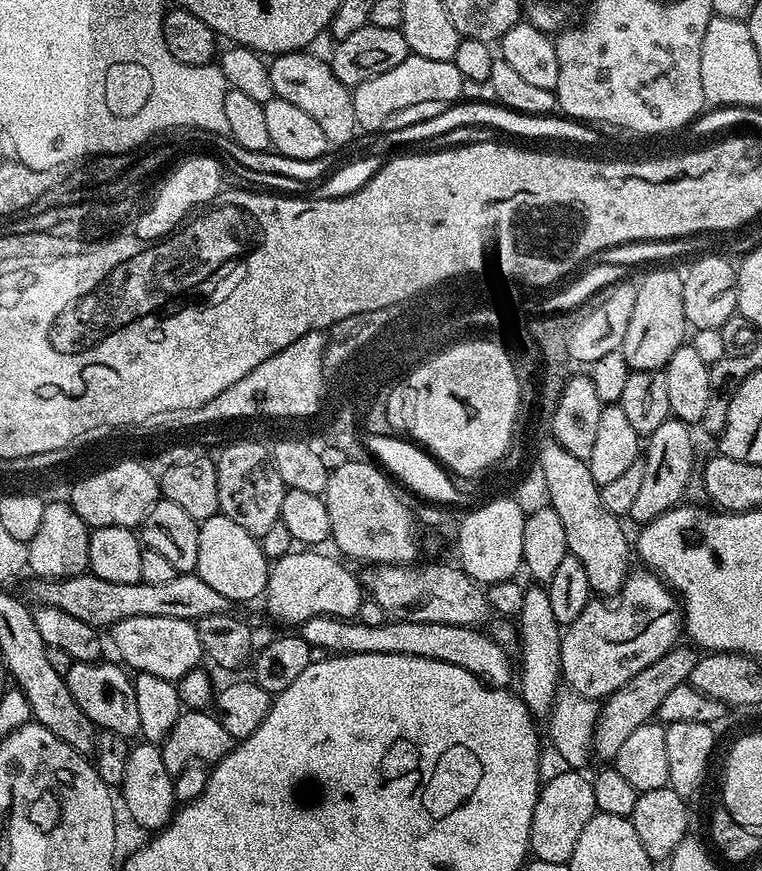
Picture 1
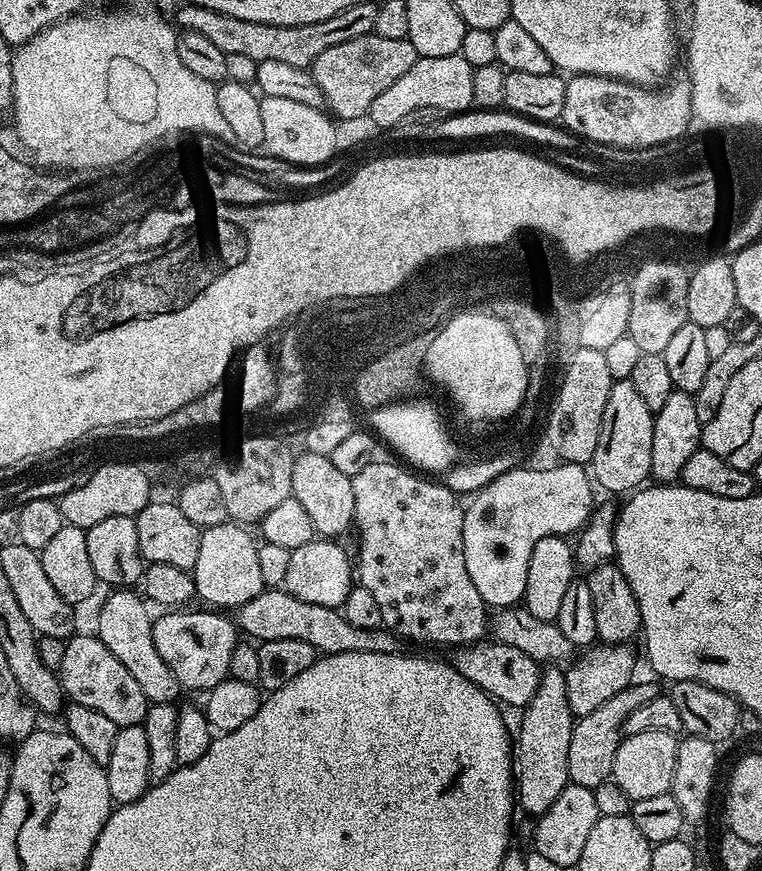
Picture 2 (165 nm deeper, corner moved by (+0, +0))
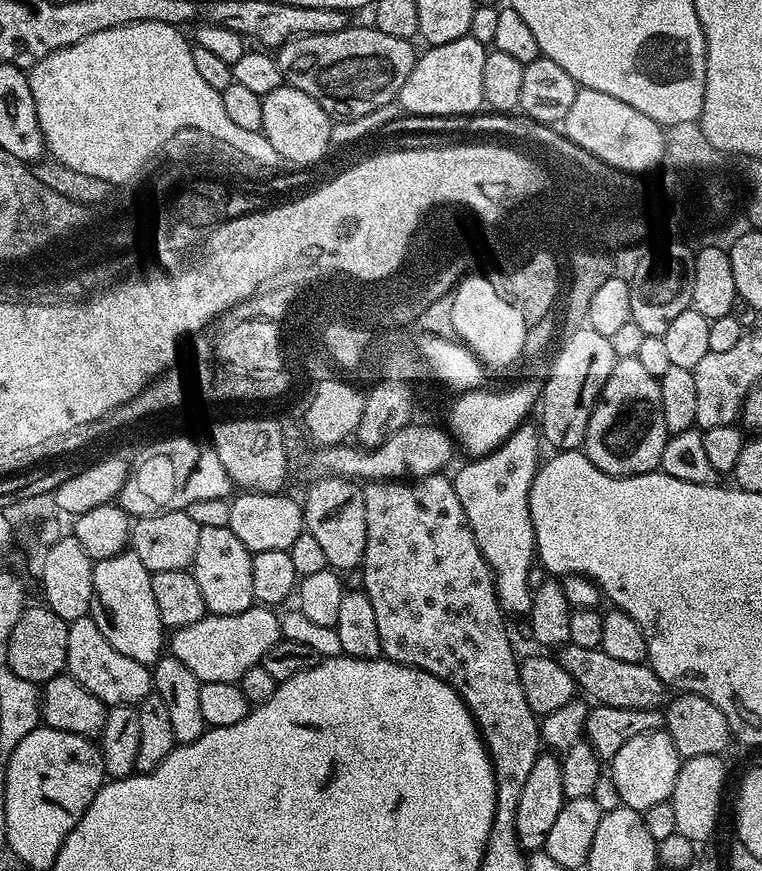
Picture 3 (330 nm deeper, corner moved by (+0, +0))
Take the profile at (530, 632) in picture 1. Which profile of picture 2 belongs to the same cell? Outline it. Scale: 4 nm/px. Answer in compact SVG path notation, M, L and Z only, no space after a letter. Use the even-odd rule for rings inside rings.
M548 666L540 673L534 698L519 713L520 729L514 732L514 796L518 808L538 818L554 806L558 794L570 783L570 734L574 717L566 698L566 678L559 667Z

